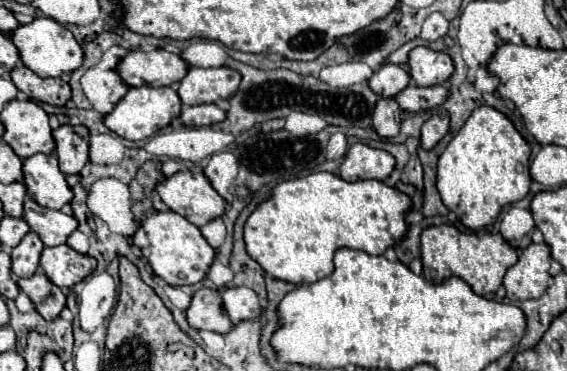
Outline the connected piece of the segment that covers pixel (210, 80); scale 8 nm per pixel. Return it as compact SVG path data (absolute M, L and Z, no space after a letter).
M190 67L180 81L178 95L184 105L216 103L218 99L228 99L236 93L240 85L240 73L228 67L200 69Z

